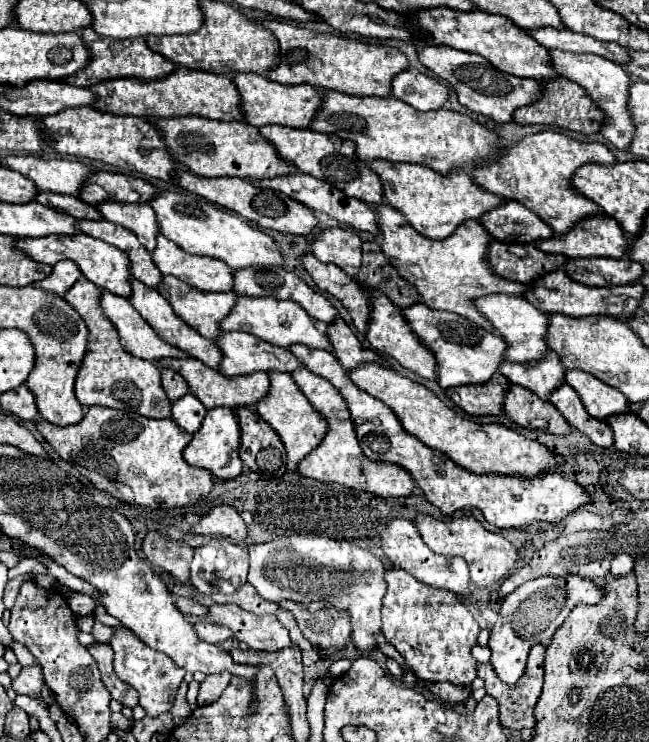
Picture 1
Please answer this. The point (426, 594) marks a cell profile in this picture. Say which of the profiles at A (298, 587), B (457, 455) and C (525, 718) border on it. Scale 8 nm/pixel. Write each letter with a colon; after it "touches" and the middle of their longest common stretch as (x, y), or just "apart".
A: touches (381, 601)
B: apart
C: touches (476, 671)

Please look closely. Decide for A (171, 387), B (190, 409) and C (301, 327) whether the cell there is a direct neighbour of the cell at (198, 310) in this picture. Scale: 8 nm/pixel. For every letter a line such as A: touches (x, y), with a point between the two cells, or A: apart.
A: apart
B: apart
C: touches (227, 313)

